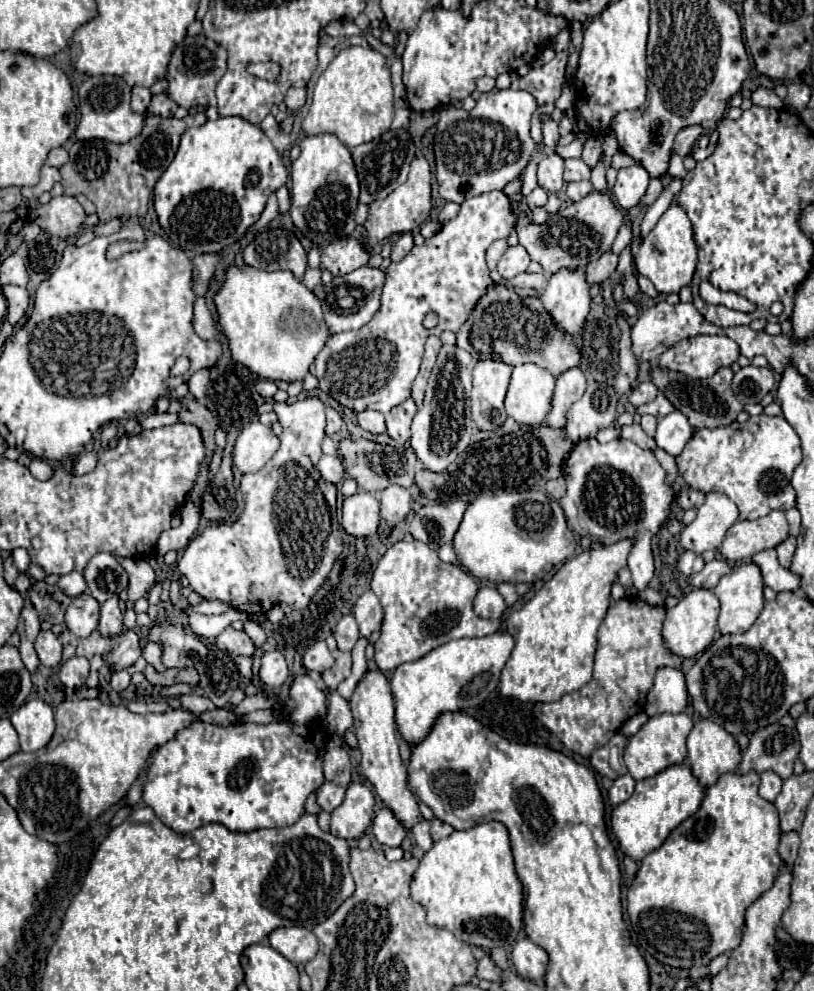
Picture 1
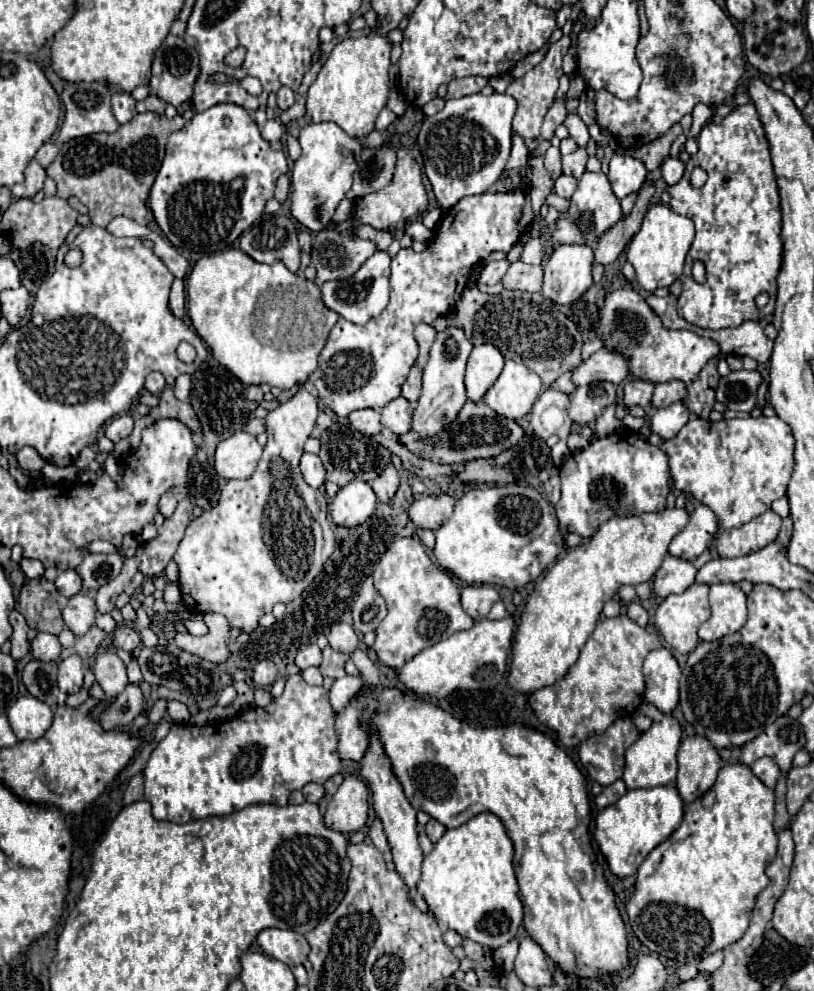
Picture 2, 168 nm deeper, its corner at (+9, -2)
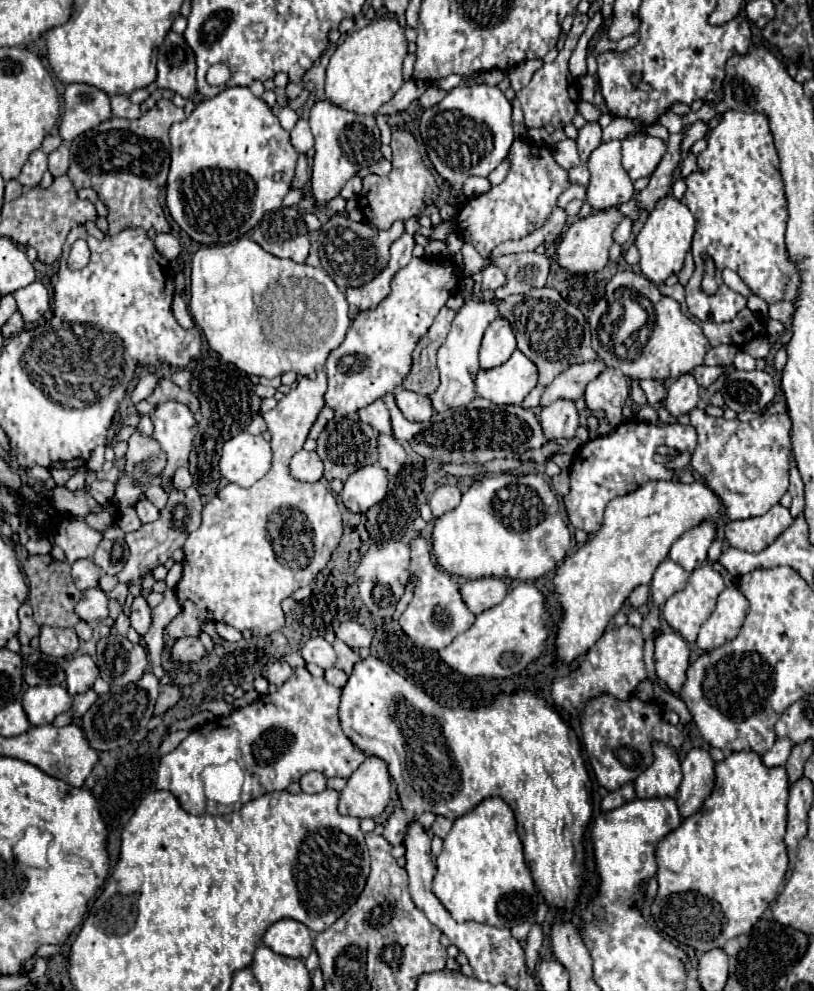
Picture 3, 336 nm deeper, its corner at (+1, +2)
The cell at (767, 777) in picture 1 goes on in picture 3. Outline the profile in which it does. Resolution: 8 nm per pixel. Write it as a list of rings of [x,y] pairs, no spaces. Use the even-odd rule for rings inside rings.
[[[789,738],[777,740],[777,742],[773,744],[773,748],[771,748],[771,750],[767,750],[767,752],[761,756],[761,760],[763,760],[763,764],[765,764],[767,768],[783,766],[783,764],[785,764],[785,760],[789,758],[789,754],[791,754],[791,748],[793,748],[793,744],[791,744],[791,740],[789,740]]]

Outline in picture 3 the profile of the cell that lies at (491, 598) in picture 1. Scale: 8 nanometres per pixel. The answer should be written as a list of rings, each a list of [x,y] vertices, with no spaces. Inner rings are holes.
[[[477,578],[467,580],[461,586],[461,596],[467,604],[467,608],[473,614],[481,614],[493,606],[497,606],[507,594],[507,586],[501,578]]]

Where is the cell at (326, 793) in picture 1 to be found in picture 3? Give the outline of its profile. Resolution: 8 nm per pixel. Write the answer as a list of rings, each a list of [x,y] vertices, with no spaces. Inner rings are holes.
[[[307,772],[301,780],[301,790],[307,794],[319,794],[321,790],[327,788],[327,778],[321,772]]]

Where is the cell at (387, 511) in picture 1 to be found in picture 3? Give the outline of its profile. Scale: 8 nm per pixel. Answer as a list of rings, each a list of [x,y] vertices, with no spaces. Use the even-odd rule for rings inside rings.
[[[379,434],[379,464],[381,464],[381,468],[389,476],[395,476],[405,466],[405,460],[407,460],[407,456],[405,456],[403,446],[393,436]]]

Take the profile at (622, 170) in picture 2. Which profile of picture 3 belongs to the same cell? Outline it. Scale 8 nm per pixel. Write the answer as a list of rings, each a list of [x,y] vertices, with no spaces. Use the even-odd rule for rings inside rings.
[[[641,134],[631,140],[623,140],[623,168],[633,182],[639,178],[649,178],[663,154],[665,142],[659,138]]]

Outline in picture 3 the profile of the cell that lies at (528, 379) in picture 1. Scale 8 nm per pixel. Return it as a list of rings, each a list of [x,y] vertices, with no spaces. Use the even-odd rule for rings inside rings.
[[[519,350],[505,364],[475,376],[475,392],[493,404],[521,404],[535,386],[537,366]]]

